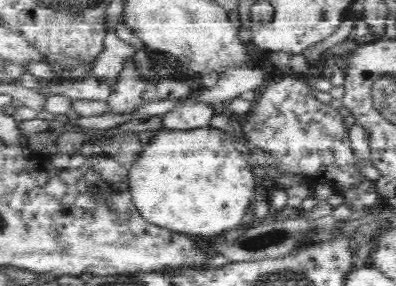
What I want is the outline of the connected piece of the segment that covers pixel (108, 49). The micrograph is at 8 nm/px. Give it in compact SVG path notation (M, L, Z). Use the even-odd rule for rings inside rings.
M108 29L104 37L105 49L90 69L89 76L103 78L105 83L117 83L126 61L135 55L136 49L115 35L114 29Z

